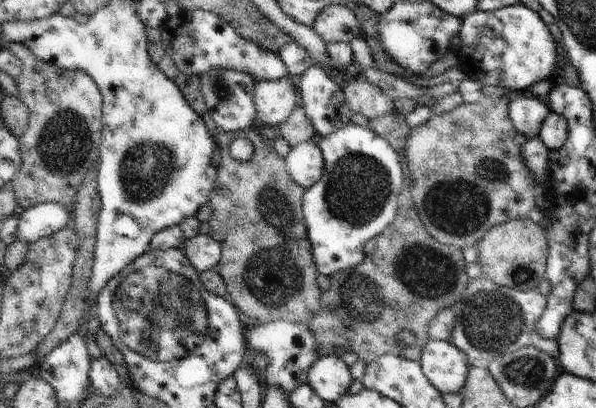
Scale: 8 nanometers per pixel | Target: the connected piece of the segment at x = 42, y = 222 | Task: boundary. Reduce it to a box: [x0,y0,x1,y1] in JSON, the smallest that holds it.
[17,203,73,244]

